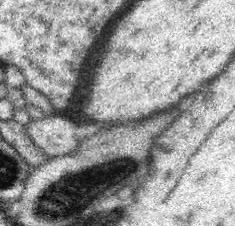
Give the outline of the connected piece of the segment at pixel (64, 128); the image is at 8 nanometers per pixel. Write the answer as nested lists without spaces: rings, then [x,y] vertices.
[[[52,115],[30,120],[24,125],[24,132],[46,159],[50,159],[76,151],[79,141],[74,136],[76,128],[76,123],[69,118]]]

